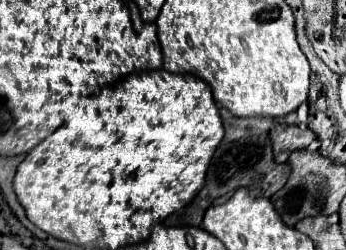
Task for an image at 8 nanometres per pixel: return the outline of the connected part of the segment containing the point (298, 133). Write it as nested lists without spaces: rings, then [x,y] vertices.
[[[273,125],[269,131],[269,137],[273,141],[273,155],[277,163],[285,163],[291,155],[291,151],[295,149],[305,149],[313,139],[315,133],[307,127],[299,127],[299,125]]]

